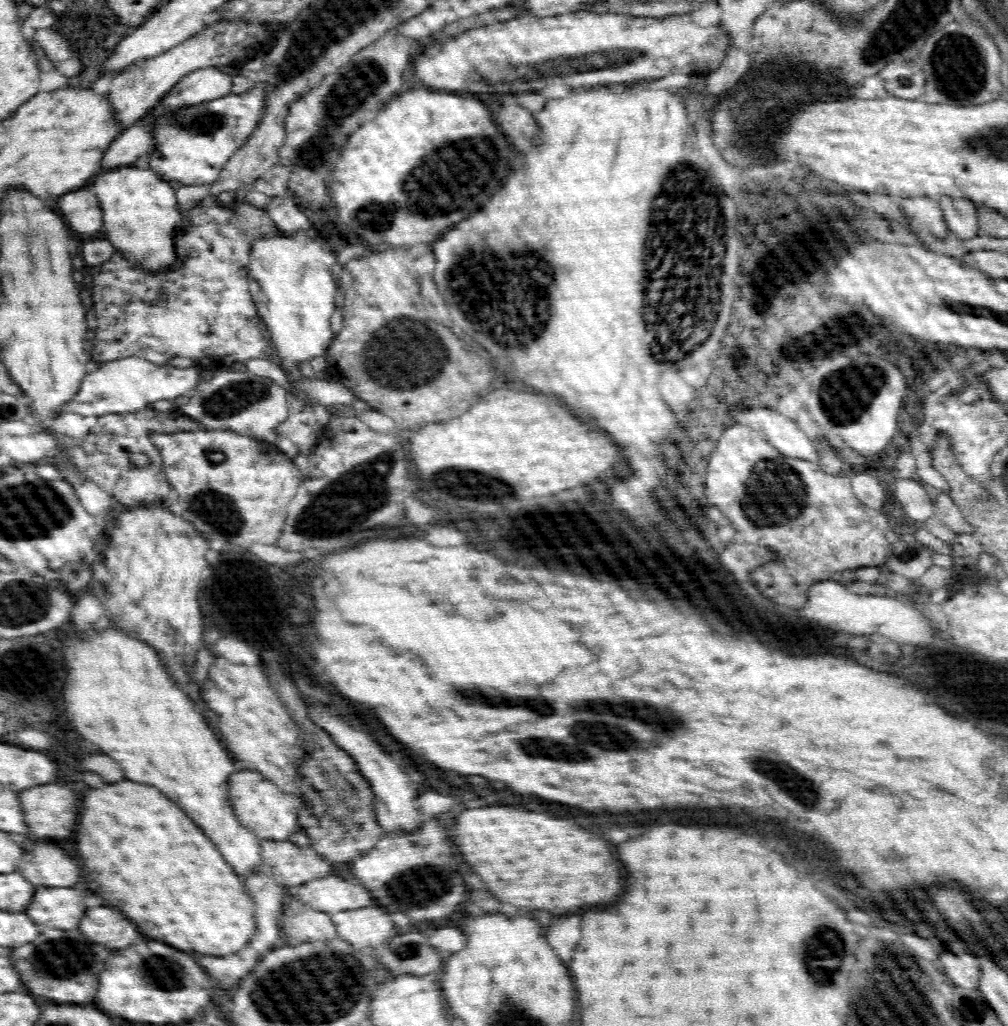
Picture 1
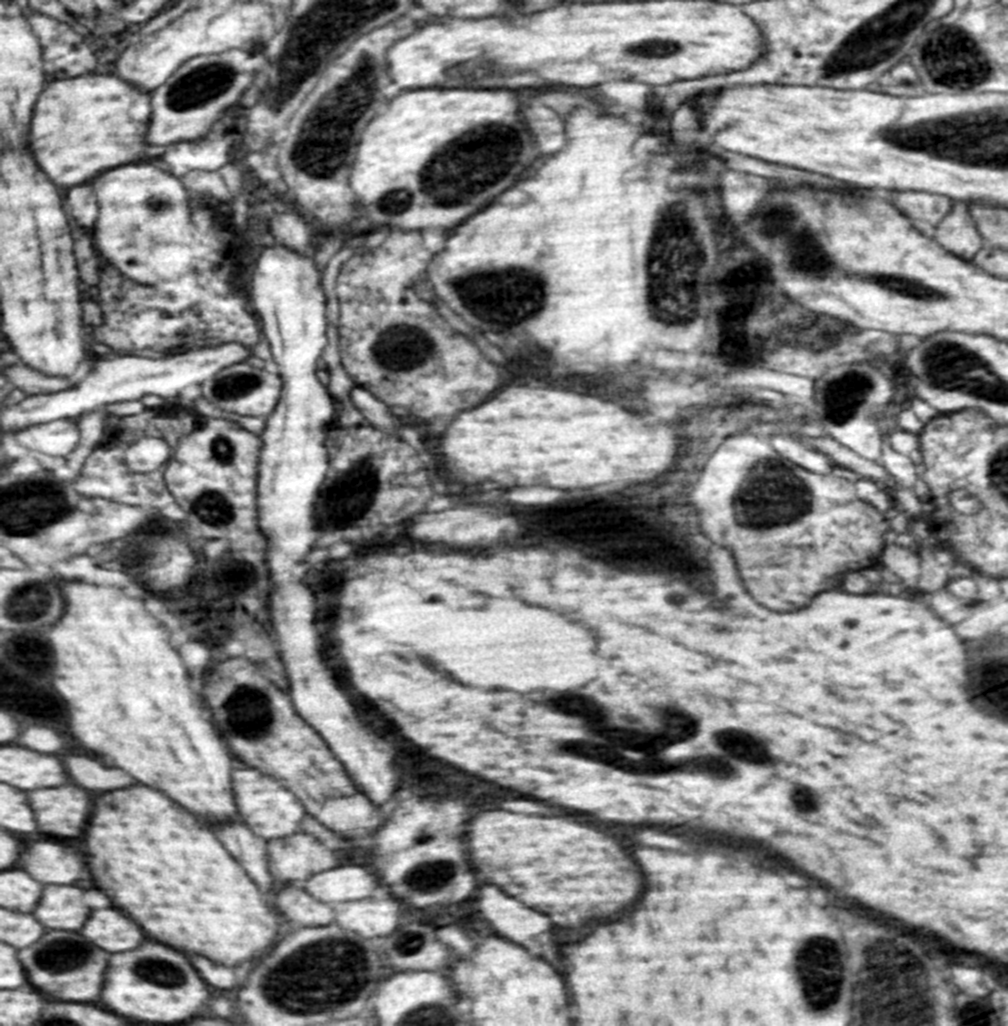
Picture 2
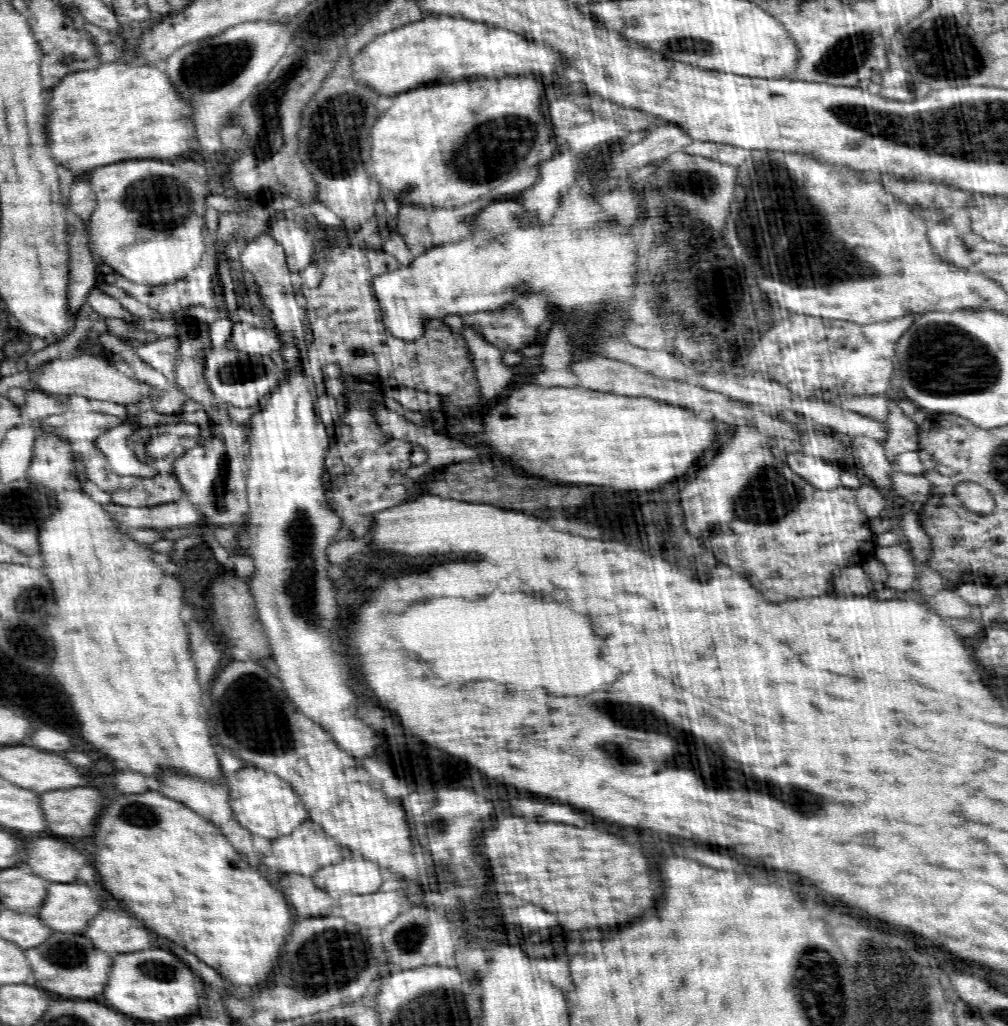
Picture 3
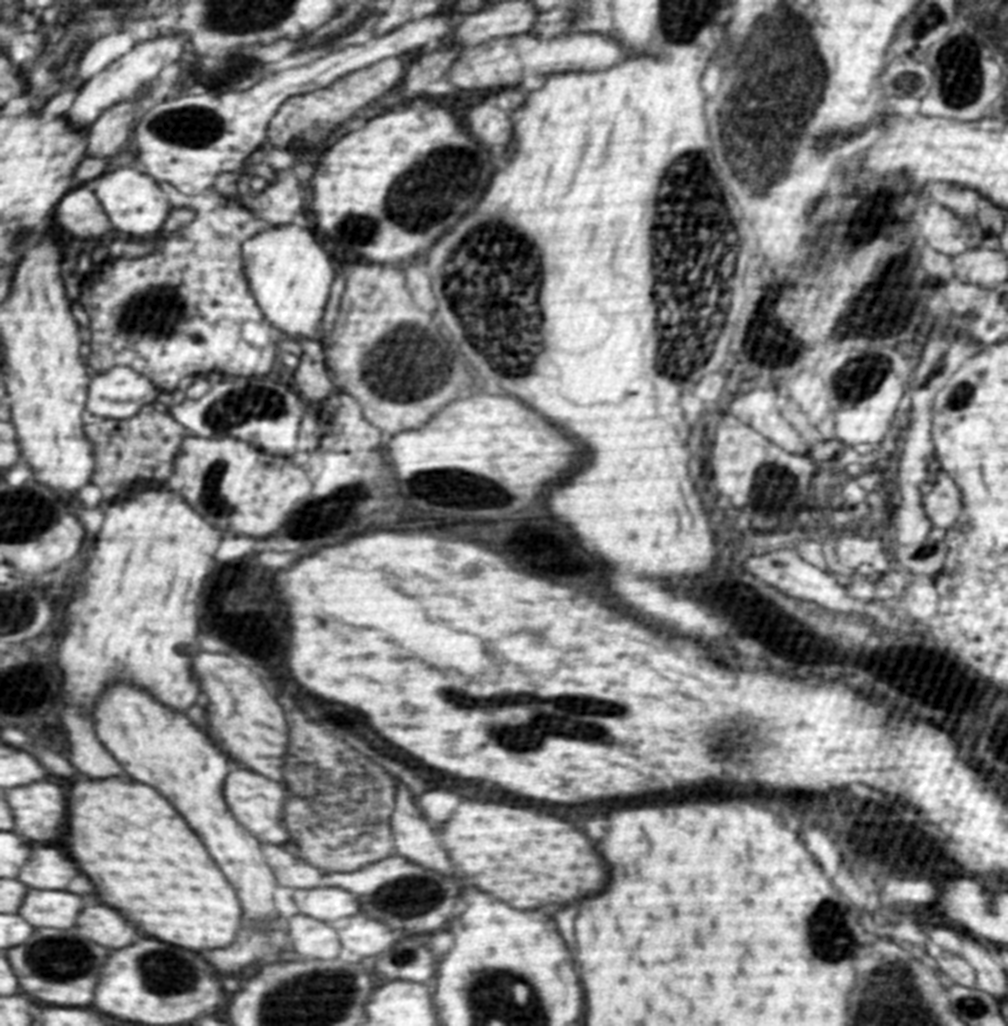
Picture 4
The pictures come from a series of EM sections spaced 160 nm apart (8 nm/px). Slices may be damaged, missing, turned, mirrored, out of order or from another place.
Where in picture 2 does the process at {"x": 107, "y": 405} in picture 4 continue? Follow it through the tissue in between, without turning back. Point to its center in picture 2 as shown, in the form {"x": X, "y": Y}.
{"x": 118, "y": 379}

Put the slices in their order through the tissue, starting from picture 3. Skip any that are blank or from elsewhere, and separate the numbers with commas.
3, 2, 1, 4

